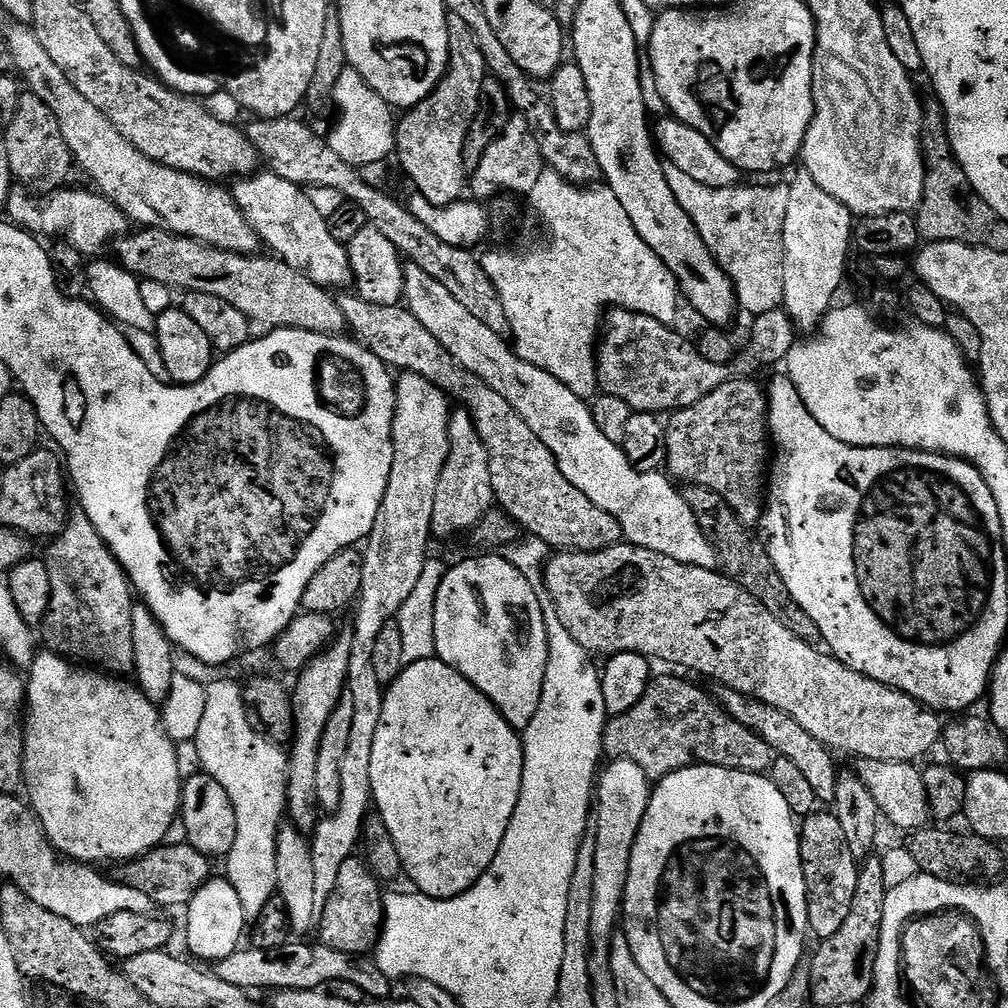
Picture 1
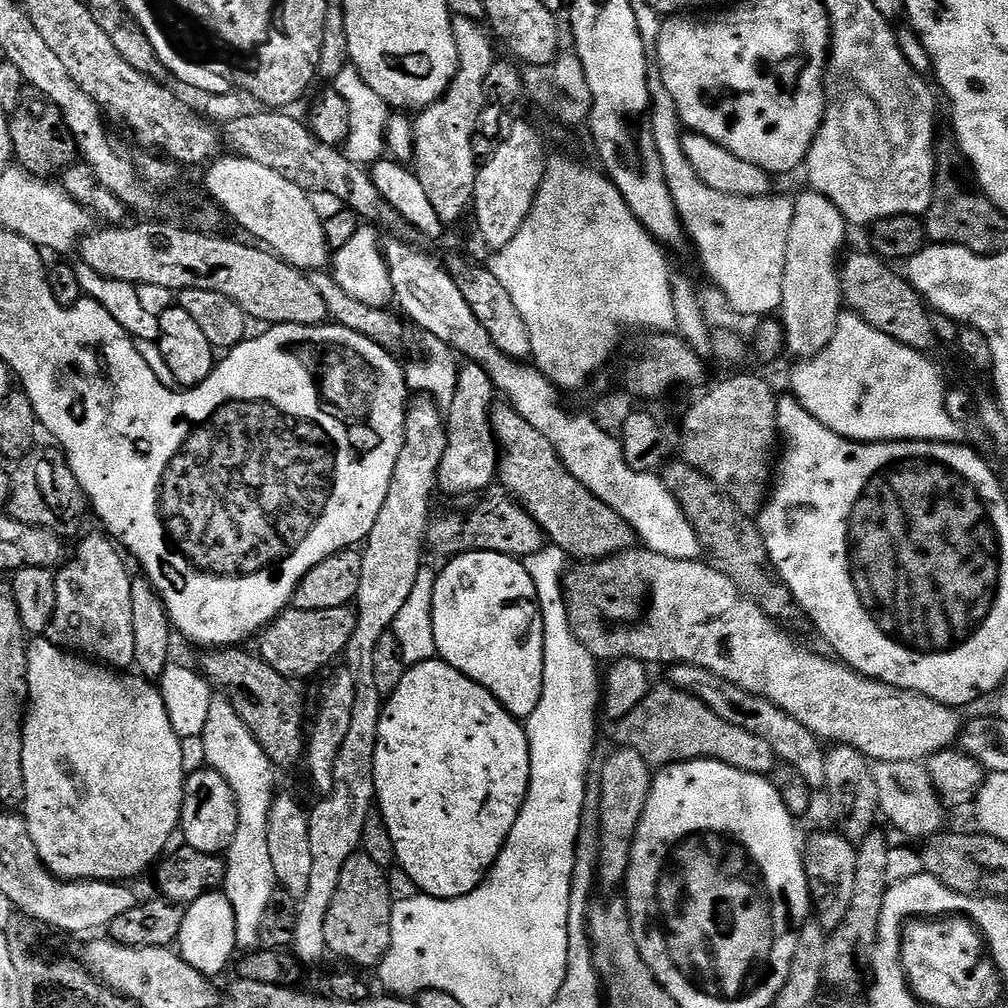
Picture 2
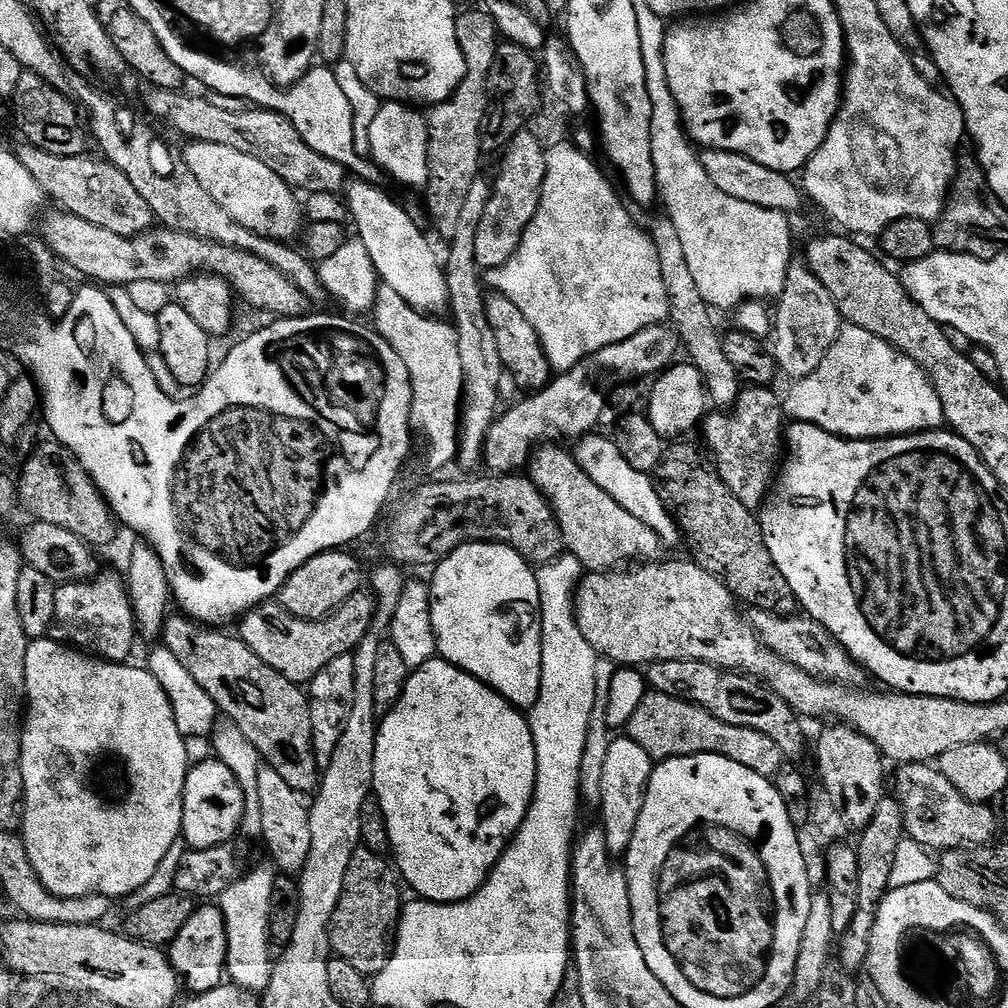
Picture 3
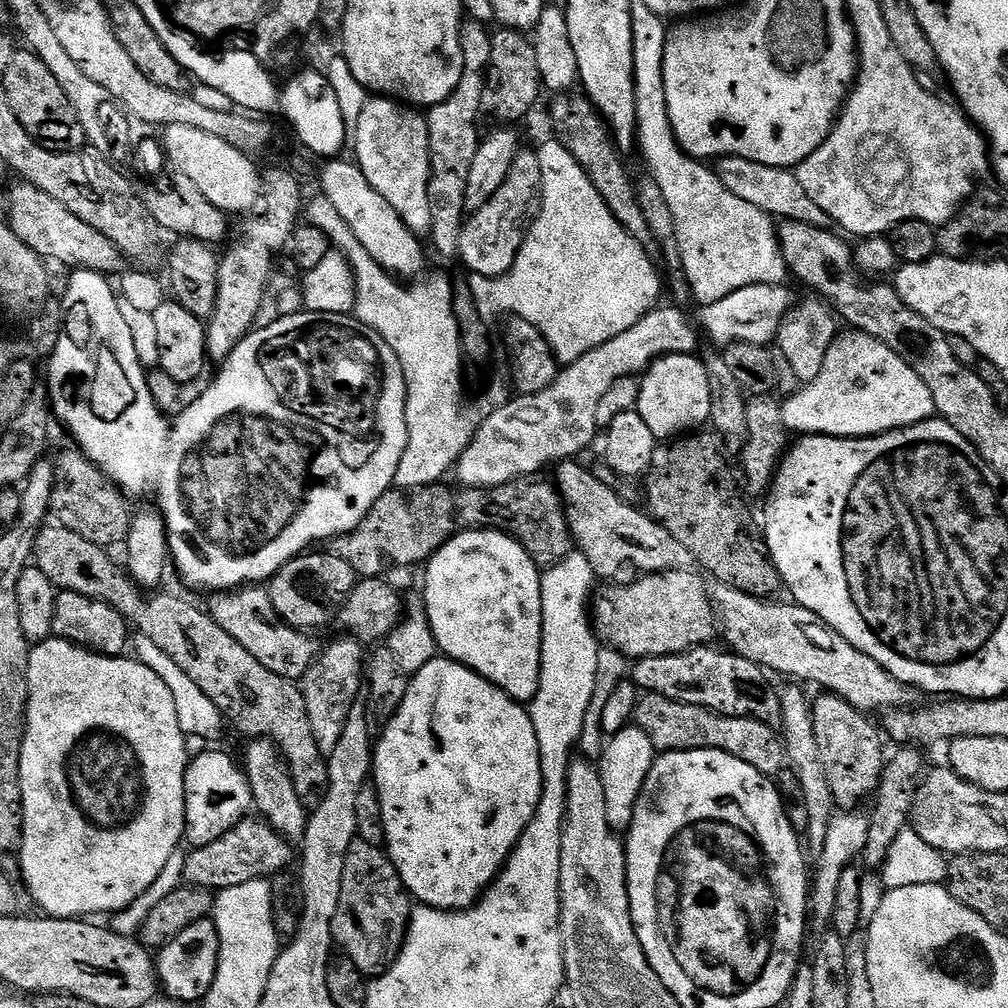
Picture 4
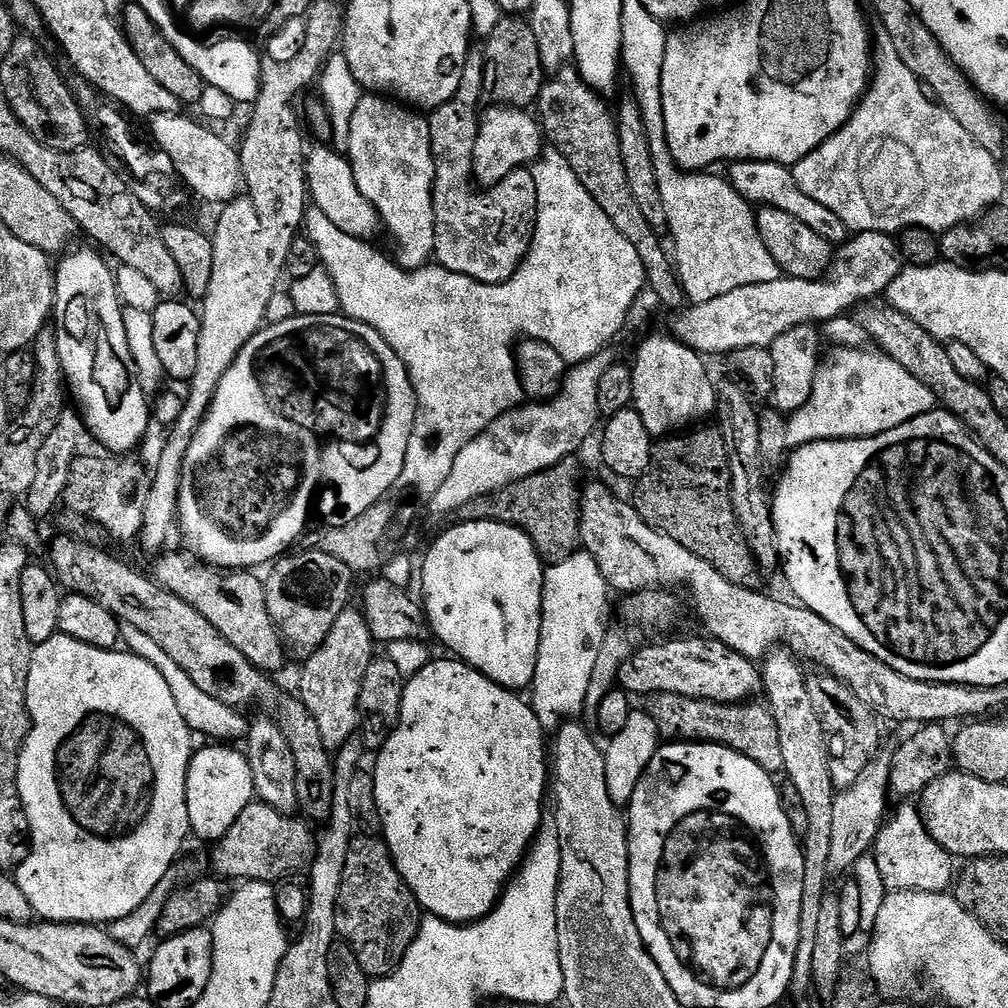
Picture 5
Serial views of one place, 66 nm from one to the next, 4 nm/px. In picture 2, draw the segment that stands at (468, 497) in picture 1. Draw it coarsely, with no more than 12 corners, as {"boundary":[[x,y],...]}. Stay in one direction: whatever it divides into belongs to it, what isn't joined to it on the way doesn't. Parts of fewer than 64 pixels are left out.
{"boundary":[[480,364],[459,365],[443,417],[441,493],[493,487],[497,396]]}

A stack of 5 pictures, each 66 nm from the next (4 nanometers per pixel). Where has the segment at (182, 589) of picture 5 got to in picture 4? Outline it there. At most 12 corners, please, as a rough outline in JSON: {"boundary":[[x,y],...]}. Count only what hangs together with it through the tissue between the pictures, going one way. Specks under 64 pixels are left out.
{"boundary":[[267,587],[213,595],[206,611],[282,678],[300,681],[322,651],[291,628]]}

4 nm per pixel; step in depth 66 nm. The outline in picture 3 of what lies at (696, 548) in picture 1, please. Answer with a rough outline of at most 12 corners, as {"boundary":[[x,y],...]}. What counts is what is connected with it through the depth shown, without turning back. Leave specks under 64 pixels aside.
{"boundary":[[589,434],[578,466],[618,506],[646,522],[661,545],[682,540],[649,473],[619,443]]}

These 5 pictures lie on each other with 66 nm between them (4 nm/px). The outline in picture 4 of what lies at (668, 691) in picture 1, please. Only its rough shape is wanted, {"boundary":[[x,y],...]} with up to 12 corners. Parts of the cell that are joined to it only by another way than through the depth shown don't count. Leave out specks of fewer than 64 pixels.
{"boundary":[[644,692],[634,724],[657,753],[725,752],[775,778],[773,725]]}

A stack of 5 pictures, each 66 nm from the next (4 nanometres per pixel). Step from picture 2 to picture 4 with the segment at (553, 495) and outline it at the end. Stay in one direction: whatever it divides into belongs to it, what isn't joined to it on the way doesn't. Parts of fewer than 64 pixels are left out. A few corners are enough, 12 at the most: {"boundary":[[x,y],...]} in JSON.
{"boundary":[[575,459],[554,483],[601,581],[693,567],[690,550]]}

